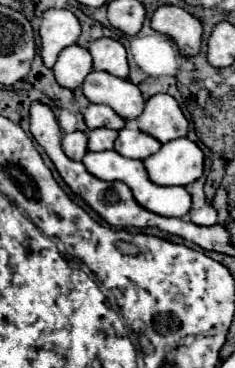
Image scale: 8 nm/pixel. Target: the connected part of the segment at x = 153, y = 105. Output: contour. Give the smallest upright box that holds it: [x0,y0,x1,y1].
[136,93,188,143]

